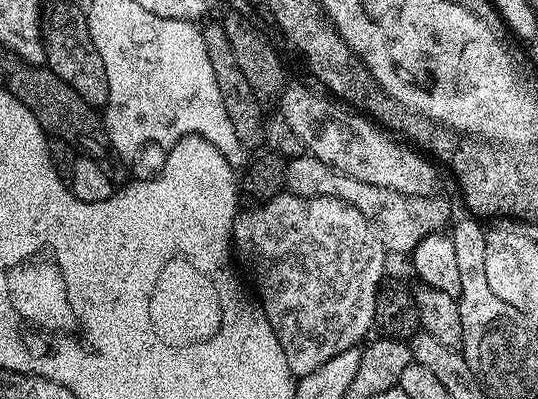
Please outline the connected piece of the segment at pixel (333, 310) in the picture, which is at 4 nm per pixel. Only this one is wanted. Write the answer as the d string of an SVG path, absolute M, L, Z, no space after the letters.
M288 192L274 193L273 197L266 198L254 210L242 209L236 220L233 221L233 241L235 254L241 257L241 262L245 265L245 270L249 273L249 278L253 281L252 289L255 291L256 301L261 310L267 316L279 344L283 344L283 356L287 356L287 364L291 372L297 378L307 376L307 372L315 372L315 368L320 368L322 364L327 364L331 356L339 356L339 352L347 352L347 348L358 345L361 337L375 326L375 296L377 289L381 287L385 274L385 258L387 251L385 246L377 238L377 233L373 231L373 226L369 219L357 207L345 202L341 198L300 198L297 194Z

